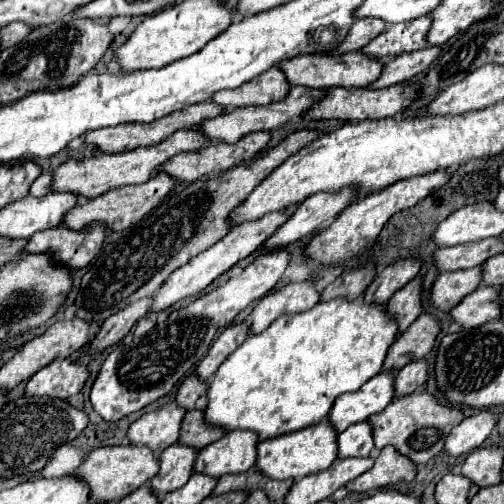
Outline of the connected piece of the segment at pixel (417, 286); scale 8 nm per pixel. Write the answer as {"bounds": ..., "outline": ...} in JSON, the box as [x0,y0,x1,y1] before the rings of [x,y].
{"bounds":[388,270,424,334],"outline":[[[424,270],[388,300],[388,310],[400,326],[398,334],[402,334],[422,314],[422,276]]]}

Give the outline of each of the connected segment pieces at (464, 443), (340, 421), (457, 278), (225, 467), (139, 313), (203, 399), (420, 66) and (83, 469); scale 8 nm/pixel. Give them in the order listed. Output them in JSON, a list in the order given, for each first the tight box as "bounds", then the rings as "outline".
[{"bounds":[446,410,496,456],"outline":[[[482,410],[464,422],[460,422],[456,428],[452,428],[448,440],[446,440],[446,450],[452,456],[464,456],[470,454],[472,450],[480,448],[482,442],[490,436],[490,432],[496,426],[496,416],[490,410]]]},{"bounds":[330,370,394,432],"outline":[[[394,370],[380,372],[364,384],[364,388],[340,396],[330,412],[330,422],[338,432],[344,432],[354,422],[362,422],[372,414],[382,412],[394,398]]]},{"bounds":[432,266,482,310],"outline":[[[474,266],[468,270],[456,270],[456,272],[442,272],[432,286],[432,304],[440,310],[452,310],[464,296],[474,292],[482,282],[482,268]]]},{"bounds":[194,430,260,476],"outline":[[[232,430],[214,444],[200,450],[194,472],[204,472],[206,476],[240,474],[256,464],[256,446],[260,438],[252,430]]]},{"bounds":[90,298,152,354],"outline":[[[144,298],[144,300],[136,300],[136,304],[128,304],[124,310],[112,314],[100,328],[100,332],[96,334],[96,340],[92,340],[92,346],[90,348],[90,354],[94,352],[100,352],[108,346],[114,346],[116,342],[120,342],[128,332],[130,328],[140,320],[144,318],[152,308],[152,298]]]},{"bounds":[176,374,208,410],"outline":[[[190,374],[178,390],[176,404],[184,406],[186,410],[204,410],[208,406],[208,384],[200,380],[200,376]]]},{"bounds":[368,46,440,90],"outline":[[[426,46],[422,50],[390,58],[390,60],[384,62],[380,78],[374,80],[368,88],[376,88],[378,90],[378,88],[390,88],[394,84],[408,82],[410,78],[414,78],[416,74],[420,74],[422,70],[426,70],[438,54],[440,54],[440,48]]]},{"bounds":[74,446,160,502],"outline":[[[102,446],[90,452],[86,462],[74,472],[90,484],[90,498],[96,502],[120,502],[136,488],[150,482],[160,470],[158,456],[146,446]]]}]

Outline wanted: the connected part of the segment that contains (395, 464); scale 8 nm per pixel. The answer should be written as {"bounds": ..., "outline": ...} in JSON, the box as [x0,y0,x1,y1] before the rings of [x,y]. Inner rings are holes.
{"bounds":[346,446,416,492],"outline":[[[386,446],[380,450],[380,456],[376,458],[374,466],[354,478],[346,488],[352,492],[368,492],[378,488],[396,486],[402,482],[410,482],[416,476],[416,464],[410,458],[404,458],[396,448]]]}

